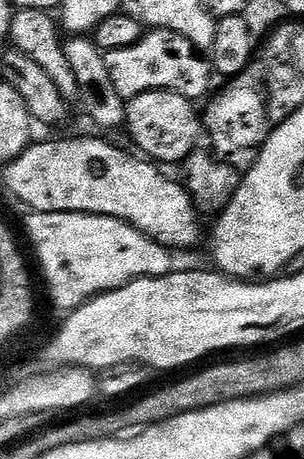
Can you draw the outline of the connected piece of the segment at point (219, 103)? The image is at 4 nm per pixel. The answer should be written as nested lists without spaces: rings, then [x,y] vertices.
[[[252,62],[242,74],[232,76],[224,83],[227,85],[220,90],[219,96],[210,97],[211,105],[208,106],[207,113],[204,111],[201,116],[201,124],[205,129],[206,139],[207,136],[211,139],[210,147],[214,155],[236,166],[246,165],[253,156],[253,142],[259,144],[259,138],[267,138],[269,135],[267,92],[253,90],[255,80],[264,75],[262,63]]]

